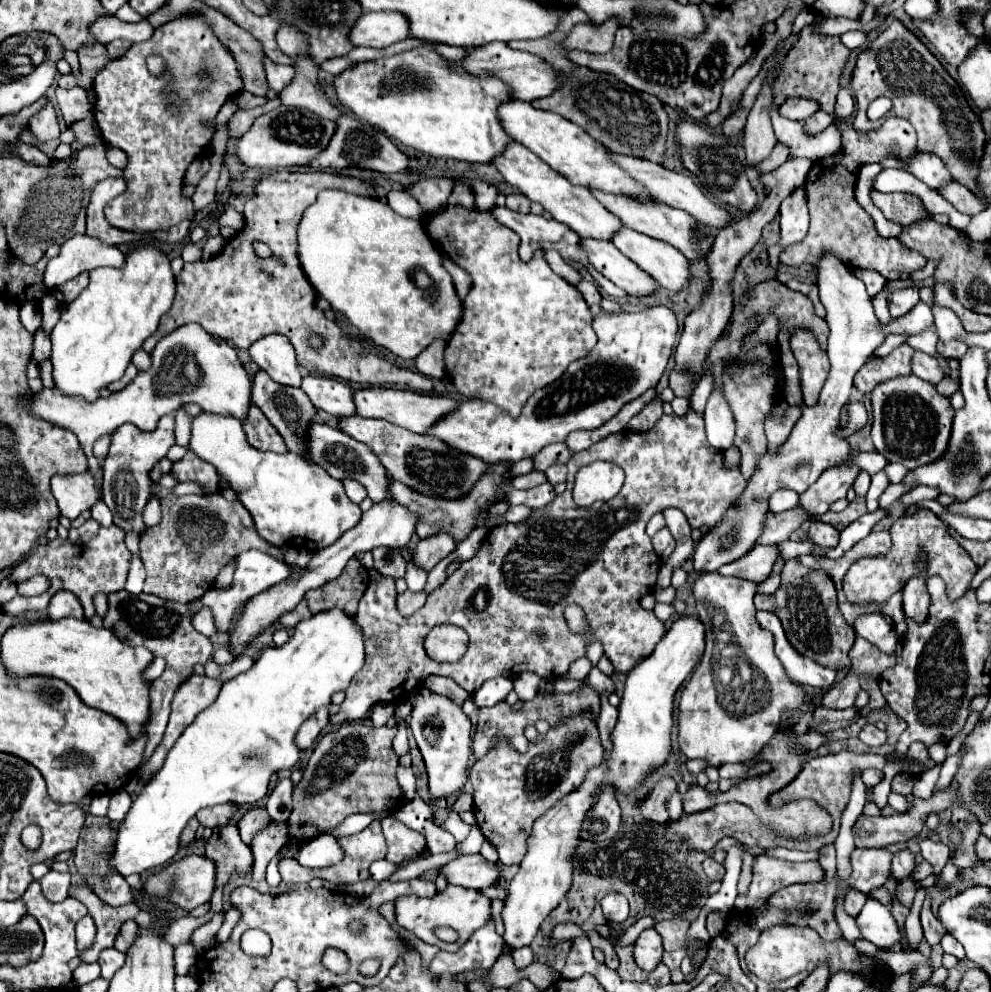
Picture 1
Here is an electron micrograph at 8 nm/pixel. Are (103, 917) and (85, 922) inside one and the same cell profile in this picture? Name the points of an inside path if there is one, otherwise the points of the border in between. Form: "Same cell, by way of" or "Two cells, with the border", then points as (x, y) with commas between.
Two cells, with the border (81, 958), (91, 950), (97, 933), (94, 920), (87, 914)

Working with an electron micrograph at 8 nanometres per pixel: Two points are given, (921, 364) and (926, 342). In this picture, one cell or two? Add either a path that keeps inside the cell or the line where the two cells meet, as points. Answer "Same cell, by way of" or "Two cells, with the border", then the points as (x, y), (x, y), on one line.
Two cells, with the border (913, 350), (919, 349), (935, 357), (942, 366), (942, 369), (945, 370), (945, 378)

